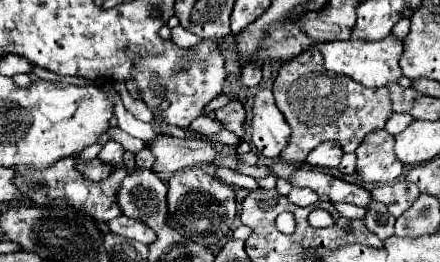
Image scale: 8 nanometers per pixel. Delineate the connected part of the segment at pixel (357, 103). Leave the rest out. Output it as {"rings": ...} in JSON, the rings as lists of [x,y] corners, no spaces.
{"rings":[[[310,49],[292,61],[282,63],[272,87],[276,107],[284,113],[292,127],[292,139],[282,151],[284,161],[304,163],[306,155],[322,141],[340,141],[344,153],[356,151],[364,135],[374,129],[384,129],[386,119],[394,113],[388,97],[388,89],[368,89],[354,79],[338,73],[330,73],[322,65],[320,49]]]}

